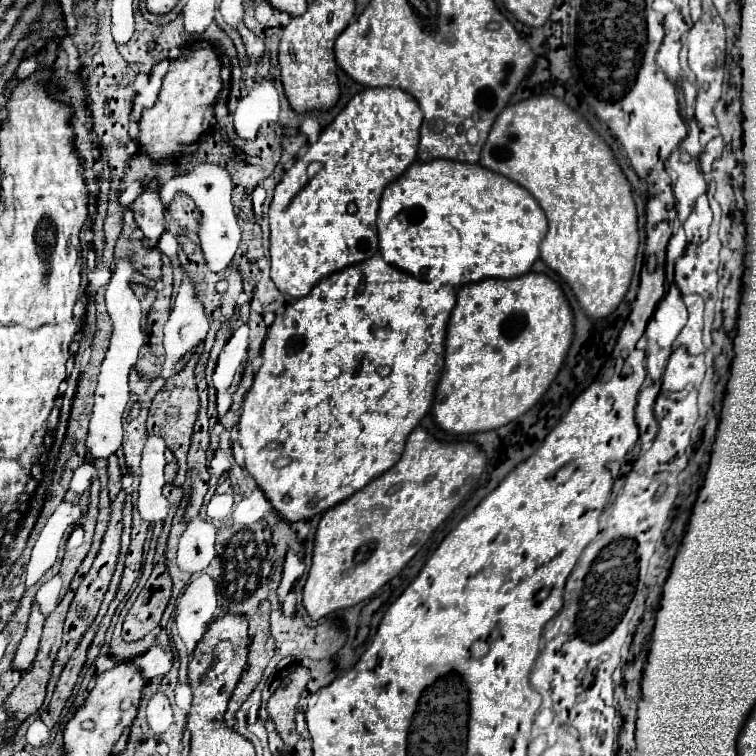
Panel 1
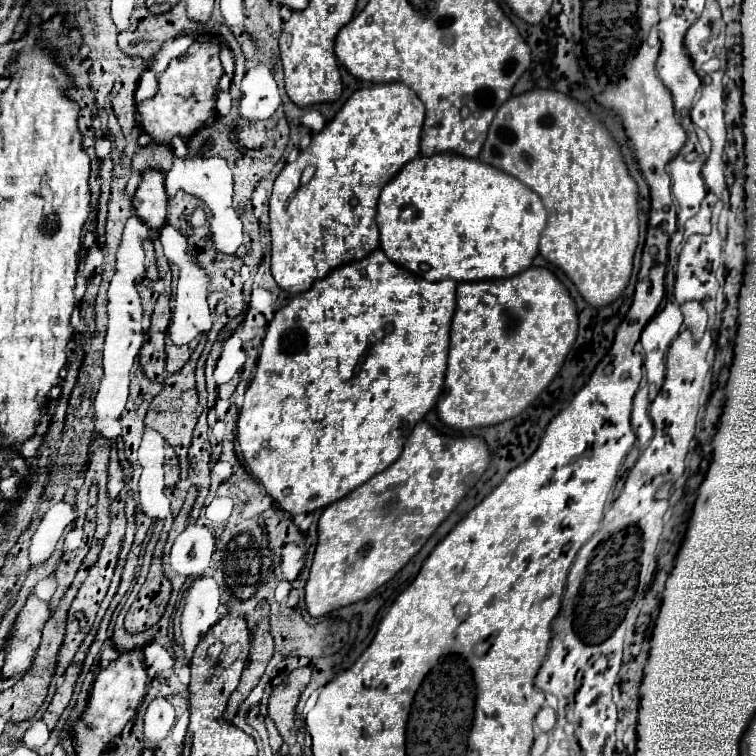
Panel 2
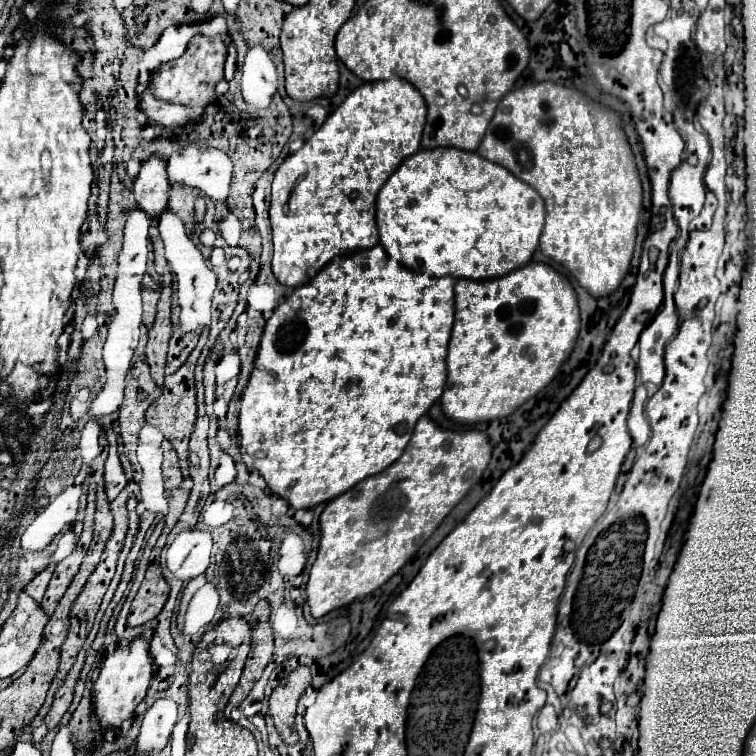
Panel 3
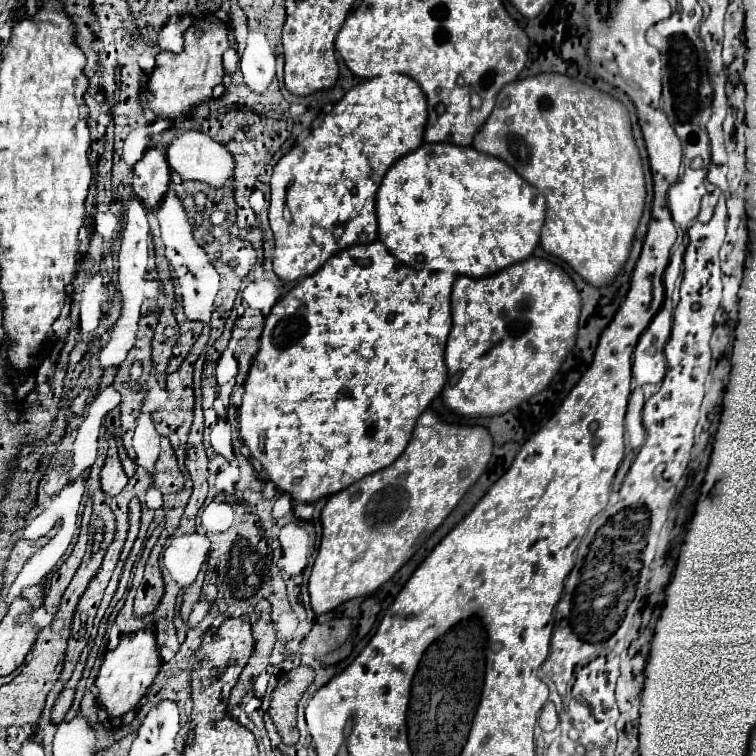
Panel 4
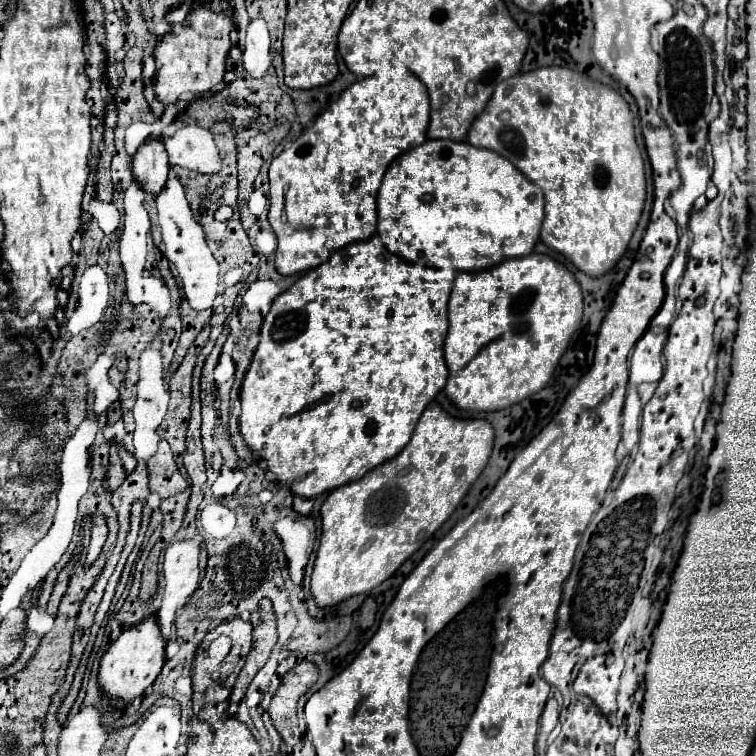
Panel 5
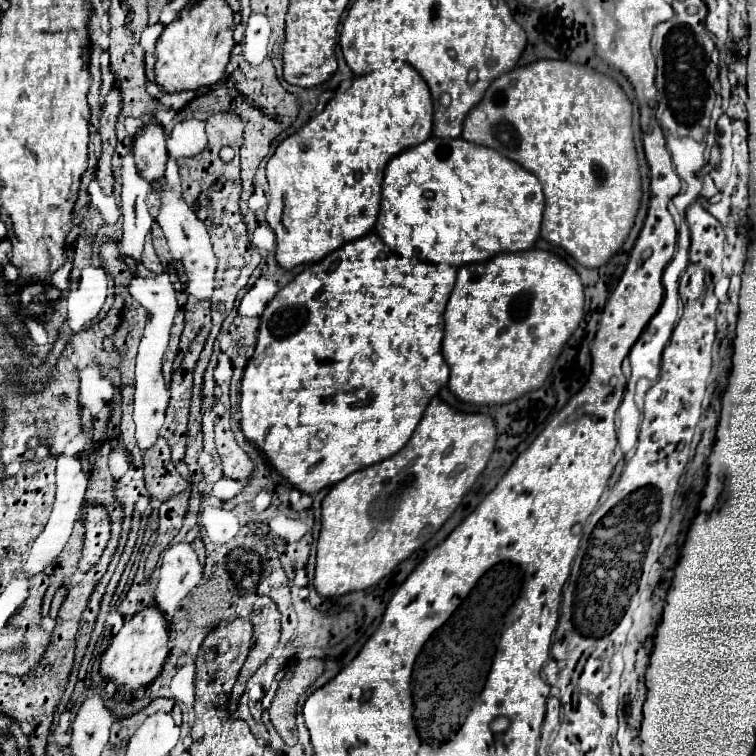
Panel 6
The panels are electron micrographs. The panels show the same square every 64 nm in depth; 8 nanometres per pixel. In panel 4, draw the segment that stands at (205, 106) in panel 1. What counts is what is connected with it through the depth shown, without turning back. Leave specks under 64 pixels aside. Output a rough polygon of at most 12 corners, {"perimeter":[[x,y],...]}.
{"perimeter":[[206,14],[162,50],[148,82],[150,108],[176,118],[224,78],[226,22]]}

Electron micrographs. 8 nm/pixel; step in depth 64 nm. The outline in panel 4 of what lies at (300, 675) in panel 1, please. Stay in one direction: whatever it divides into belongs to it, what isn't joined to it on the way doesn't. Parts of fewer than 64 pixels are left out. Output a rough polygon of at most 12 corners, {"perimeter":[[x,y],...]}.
{"perimeter":[[310,666],[284,674],[270,718],[284,744],[298,742],[296,704],[314,682]]}

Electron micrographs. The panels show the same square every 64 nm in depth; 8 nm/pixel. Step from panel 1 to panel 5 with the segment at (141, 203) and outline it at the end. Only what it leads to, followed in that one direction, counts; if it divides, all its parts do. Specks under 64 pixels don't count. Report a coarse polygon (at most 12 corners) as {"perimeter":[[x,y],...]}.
{"perimeter":[[162,138],[140,144],[132,172],[148,194],[162,190],[170,164]]}

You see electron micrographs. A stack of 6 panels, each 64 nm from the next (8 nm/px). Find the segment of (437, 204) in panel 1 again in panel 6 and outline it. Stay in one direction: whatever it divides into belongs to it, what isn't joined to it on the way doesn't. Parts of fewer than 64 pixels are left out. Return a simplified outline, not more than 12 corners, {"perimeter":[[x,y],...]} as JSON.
{"perimeter":[[488,146],[388,162],[376,232],[462,266],[530,250],[544,192]]}

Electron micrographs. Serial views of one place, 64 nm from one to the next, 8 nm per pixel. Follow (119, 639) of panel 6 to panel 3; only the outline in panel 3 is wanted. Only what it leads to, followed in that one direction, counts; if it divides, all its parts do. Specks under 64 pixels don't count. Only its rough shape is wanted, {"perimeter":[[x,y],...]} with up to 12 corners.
{"perimeter":[[150,640],[102,662],[94,682],[100,728],[134,716],[154,676]]}

